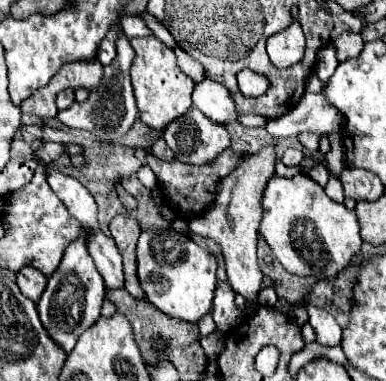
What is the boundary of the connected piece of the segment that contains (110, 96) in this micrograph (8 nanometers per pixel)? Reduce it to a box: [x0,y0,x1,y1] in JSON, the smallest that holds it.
[57,33,139,143]

